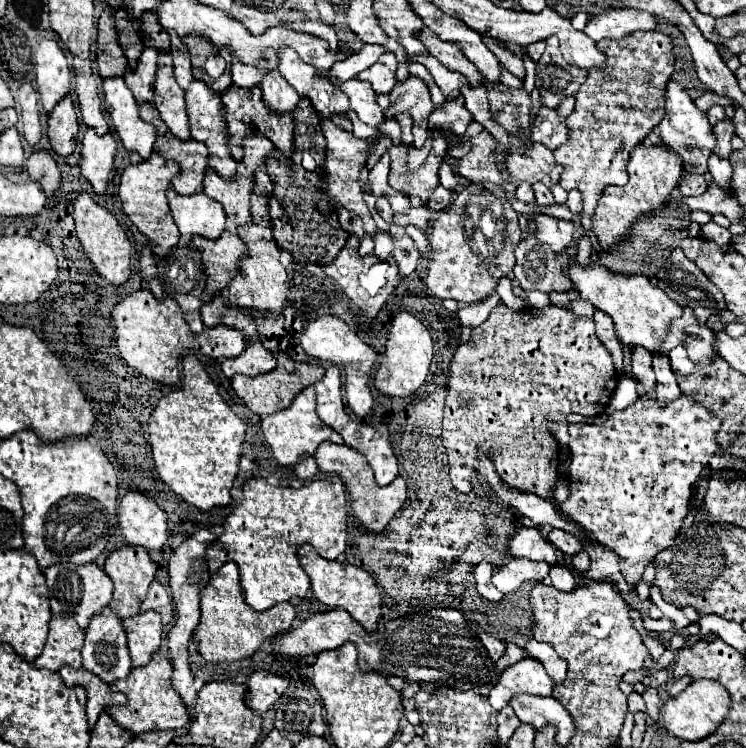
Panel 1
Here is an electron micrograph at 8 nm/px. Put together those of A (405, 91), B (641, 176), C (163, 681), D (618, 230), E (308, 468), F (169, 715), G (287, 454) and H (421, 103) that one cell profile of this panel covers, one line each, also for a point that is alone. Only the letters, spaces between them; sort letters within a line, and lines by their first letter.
A H
B D
C F
E
G

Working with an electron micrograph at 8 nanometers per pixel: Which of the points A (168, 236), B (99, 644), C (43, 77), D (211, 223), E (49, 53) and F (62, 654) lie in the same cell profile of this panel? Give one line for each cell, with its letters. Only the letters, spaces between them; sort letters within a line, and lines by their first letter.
A
B
C E
D
F

